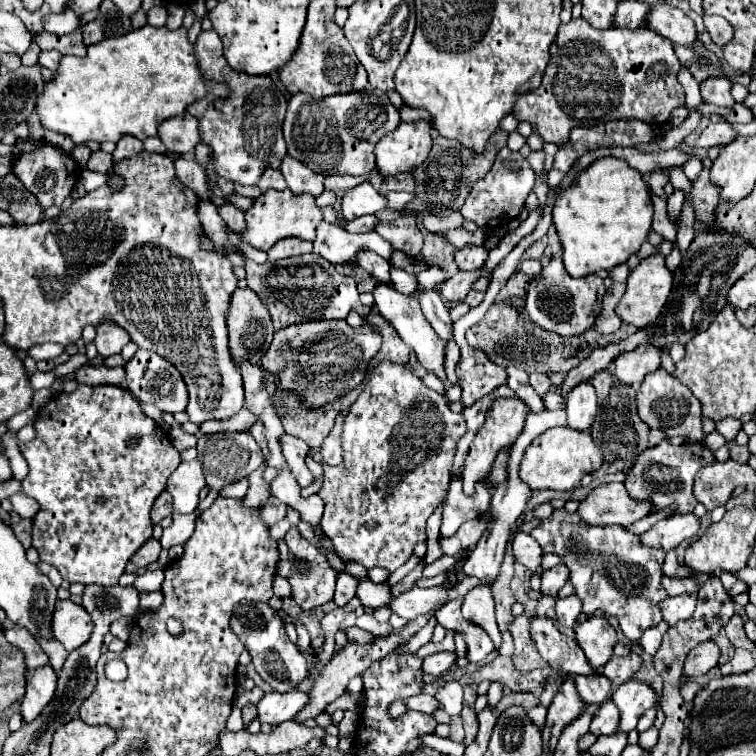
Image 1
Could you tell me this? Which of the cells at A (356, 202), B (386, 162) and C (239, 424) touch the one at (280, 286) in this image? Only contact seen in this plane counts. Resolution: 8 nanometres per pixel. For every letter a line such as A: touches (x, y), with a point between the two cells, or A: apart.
A: apart
B: apart
C: apart

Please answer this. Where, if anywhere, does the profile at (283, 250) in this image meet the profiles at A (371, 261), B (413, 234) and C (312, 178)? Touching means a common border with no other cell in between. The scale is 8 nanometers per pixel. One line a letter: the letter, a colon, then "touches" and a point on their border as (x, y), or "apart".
A: apart
B: apart
C: apart

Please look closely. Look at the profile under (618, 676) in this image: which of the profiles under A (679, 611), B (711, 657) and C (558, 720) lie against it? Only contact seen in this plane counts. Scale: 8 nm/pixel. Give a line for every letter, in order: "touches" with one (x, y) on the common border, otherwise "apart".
A: apart
B: apart
C: apart

